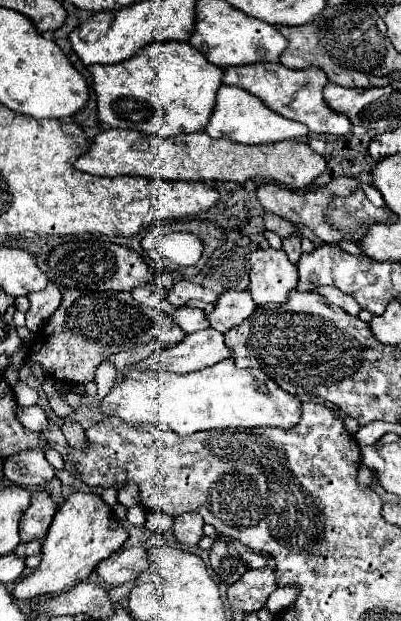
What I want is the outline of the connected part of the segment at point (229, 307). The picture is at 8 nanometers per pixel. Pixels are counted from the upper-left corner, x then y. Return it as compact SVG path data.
M226 291L216 301L216 307L212 313L208 313L208 323L220 333L230 331L234 325L242 323L252 315L256 305L252 303L252 297L248 291Z

